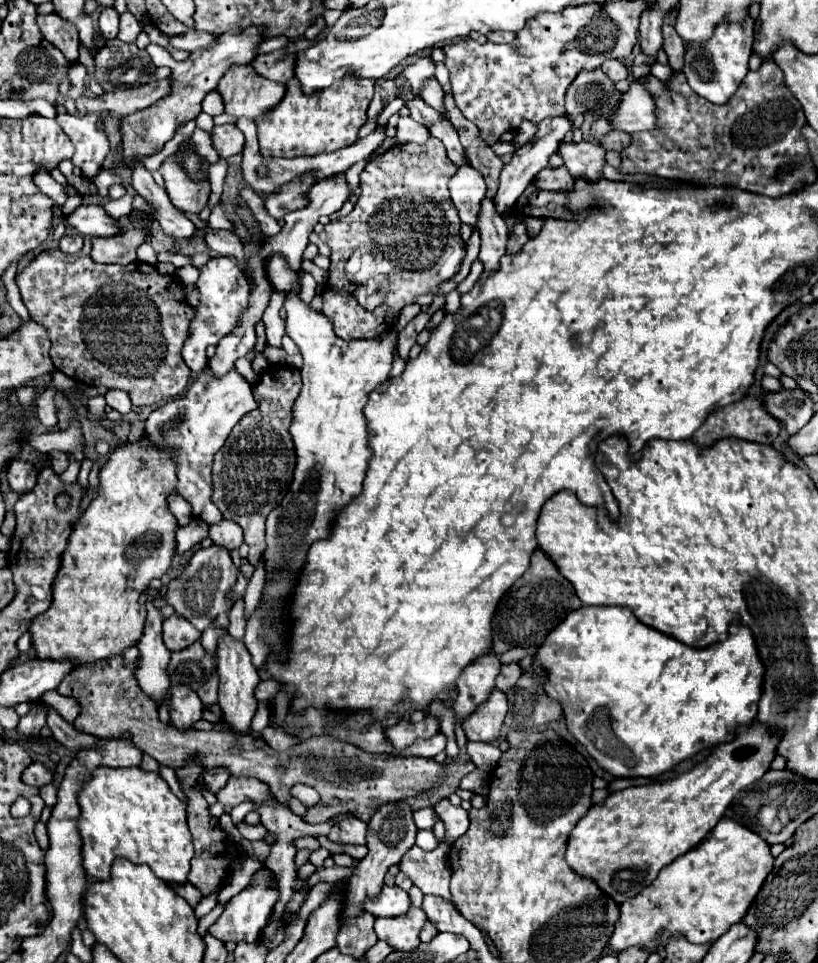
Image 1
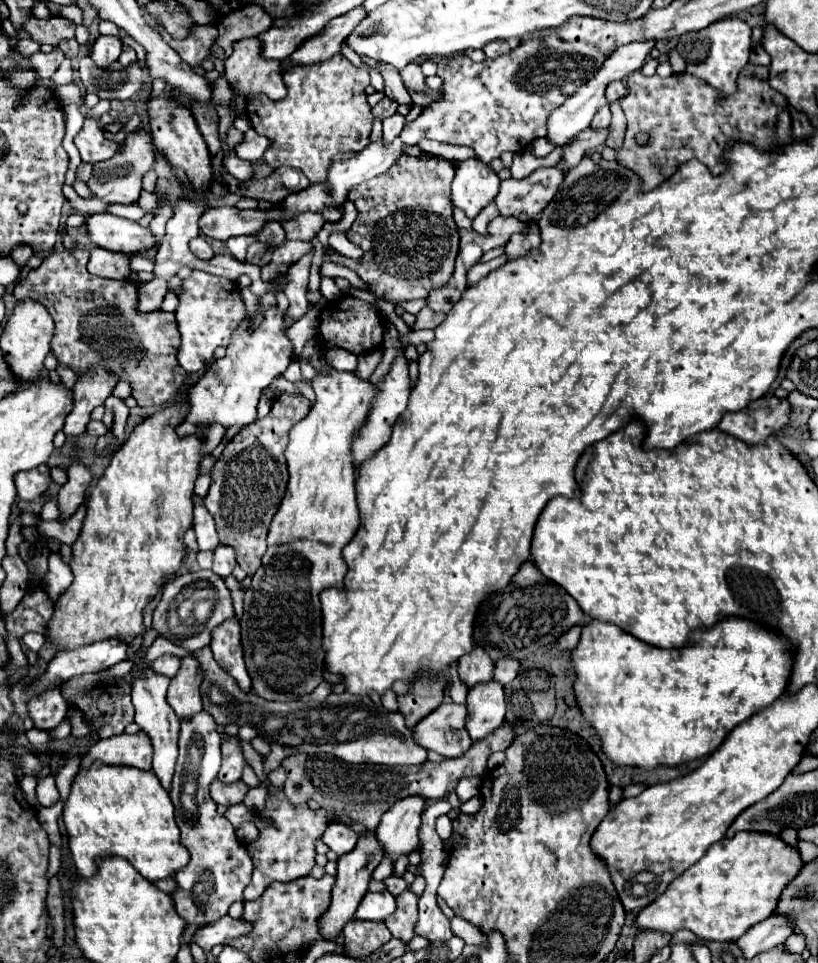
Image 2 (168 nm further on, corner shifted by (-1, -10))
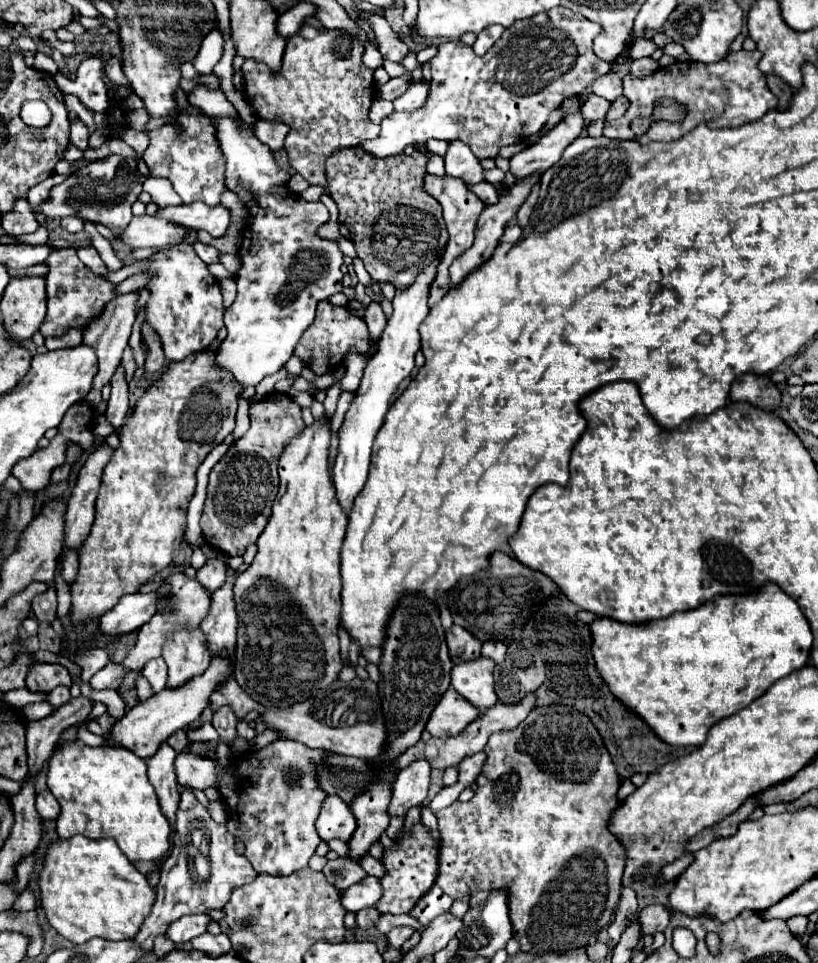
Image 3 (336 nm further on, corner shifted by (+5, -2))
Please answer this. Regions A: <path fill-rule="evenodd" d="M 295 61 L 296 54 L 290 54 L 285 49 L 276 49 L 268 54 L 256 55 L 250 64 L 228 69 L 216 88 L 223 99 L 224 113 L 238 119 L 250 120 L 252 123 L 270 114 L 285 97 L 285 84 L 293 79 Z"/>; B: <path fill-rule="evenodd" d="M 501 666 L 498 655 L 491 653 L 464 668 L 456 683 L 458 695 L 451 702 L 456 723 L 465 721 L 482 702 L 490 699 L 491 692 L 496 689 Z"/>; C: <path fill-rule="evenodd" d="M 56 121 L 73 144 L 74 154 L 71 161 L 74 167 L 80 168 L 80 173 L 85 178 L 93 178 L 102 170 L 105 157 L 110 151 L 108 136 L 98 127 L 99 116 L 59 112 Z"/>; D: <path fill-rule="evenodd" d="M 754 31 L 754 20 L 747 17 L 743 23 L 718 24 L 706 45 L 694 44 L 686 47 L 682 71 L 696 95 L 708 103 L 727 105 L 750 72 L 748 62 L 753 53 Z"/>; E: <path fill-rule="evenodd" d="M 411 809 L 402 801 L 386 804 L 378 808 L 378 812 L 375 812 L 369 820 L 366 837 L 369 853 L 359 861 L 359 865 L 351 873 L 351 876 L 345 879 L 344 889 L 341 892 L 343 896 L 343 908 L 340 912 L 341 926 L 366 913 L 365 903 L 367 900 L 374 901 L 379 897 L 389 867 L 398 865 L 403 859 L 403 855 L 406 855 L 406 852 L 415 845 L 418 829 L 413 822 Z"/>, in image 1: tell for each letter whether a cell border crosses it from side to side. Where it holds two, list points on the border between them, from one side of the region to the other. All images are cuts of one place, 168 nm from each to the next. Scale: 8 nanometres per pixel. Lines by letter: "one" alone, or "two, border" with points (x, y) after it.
A: two, border (250, 64), (250, 67), (257, 74), (284, 85)
B: one
C: one
D: one
E: one

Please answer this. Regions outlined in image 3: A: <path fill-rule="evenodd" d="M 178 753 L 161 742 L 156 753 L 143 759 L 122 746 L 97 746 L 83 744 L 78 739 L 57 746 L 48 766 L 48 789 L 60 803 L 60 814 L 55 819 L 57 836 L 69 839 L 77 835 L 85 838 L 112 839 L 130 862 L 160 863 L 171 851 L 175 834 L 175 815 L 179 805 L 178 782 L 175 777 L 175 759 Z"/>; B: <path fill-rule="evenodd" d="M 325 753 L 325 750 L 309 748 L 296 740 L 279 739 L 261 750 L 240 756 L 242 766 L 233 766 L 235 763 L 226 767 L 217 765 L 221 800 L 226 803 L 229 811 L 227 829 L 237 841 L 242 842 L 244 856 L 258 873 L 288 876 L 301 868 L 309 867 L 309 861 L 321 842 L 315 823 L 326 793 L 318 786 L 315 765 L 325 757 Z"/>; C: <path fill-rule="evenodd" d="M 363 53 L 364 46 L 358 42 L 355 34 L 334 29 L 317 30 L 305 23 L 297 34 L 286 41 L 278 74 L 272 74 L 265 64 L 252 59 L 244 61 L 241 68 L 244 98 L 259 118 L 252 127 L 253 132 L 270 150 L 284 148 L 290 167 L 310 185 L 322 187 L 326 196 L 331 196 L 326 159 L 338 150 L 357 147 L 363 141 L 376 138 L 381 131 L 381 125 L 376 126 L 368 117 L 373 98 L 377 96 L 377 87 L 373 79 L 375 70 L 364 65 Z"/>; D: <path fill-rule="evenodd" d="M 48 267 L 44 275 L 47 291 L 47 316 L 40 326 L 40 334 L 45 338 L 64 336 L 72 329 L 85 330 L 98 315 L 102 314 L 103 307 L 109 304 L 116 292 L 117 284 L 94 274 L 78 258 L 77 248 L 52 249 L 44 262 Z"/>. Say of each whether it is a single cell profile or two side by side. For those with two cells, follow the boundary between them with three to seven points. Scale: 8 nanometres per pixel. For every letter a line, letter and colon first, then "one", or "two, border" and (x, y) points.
A: two, border (145, 759), (146, 775), (157, 796), (161, 813), (169, 824), (171, 835)
B: one
C: two, border (259, 120), (279, 121), (288, 126), (282, 144), (283, 147)
D: one

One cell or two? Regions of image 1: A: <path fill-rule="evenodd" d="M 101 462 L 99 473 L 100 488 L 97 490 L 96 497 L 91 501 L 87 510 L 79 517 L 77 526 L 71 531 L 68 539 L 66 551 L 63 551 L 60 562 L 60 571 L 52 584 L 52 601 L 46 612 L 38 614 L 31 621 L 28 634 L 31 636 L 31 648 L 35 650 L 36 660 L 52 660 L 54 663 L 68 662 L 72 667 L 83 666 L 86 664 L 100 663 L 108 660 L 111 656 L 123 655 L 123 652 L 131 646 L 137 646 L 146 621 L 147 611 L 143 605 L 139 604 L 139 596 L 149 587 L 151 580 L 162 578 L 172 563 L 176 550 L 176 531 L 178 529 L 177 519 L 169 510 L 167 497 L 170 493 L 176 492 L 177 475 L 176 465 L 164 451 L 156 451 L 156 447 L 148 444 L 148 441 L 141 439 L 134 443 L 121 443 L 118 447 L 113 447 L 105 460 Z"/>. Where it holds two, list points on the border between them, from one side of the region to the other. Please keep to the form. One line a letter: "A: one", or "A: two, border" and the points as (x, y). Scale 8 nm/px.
A: one

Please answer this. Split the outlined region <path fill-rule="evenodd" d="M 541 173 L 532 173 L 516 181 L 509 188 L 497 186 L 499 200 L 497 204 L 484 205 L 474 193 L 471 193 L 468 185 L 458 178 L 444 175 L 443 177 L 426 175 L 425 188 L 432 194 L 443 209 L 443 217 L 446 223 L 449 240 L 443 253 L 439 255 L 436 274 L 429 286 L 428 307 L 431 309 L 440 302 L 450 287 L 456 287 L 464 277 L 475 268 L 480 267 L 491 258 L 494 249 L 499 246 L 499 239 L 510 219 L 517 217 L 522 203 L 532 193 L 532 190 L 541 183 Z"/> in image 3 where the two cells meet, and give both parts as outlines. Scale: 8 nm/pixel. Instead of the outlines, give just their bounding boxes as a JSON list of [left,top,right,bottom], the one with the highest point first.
[[450,173,541,287],[425,175,485,309]]

